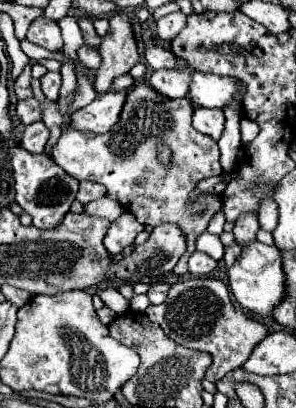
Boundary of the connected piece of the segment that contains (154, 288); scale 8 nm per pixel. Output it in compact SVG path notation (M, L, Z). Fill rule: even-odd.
M158 281L149 286L149 292L147 292L147 298L151 304L161 304L165 300L170 289L170 285L163 281Z

